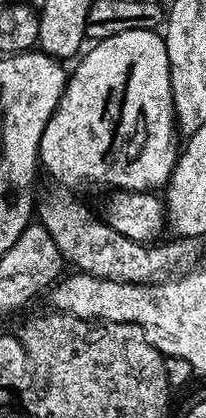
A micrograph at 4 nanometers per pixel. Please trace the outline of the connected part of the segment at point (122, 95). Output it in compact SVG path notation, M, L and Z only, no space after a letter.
M132 30L119 32L119 36L100 39L84 51L83 57L76 63L77 71L68 75L65 90L61 94L61 103L55 108L51 120L41 137L40 165L54 178L56 185L61 188L77 188L90 182L93 186L111 186L116 190L157 192L168 183L173 174L173 166L177 163L179 146L173 143L175 135L175 119L173 117L173 97L171 96L171 76L169 75L169 61L164 37L157 30Z

